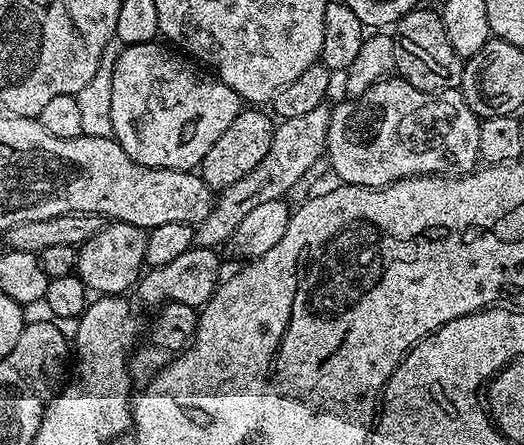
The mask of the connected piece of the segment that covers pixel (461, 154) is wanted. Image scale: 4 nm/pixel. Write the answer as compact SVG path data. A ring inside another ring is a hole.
M385 78L361 96L344 98L340 105L332 108L326 164L332 167L340 184L357 184L363 188L384 188L408 176L467 176L480 160L480 121L481 117L466 106L466 98L455 88L431 96L402 78Z

